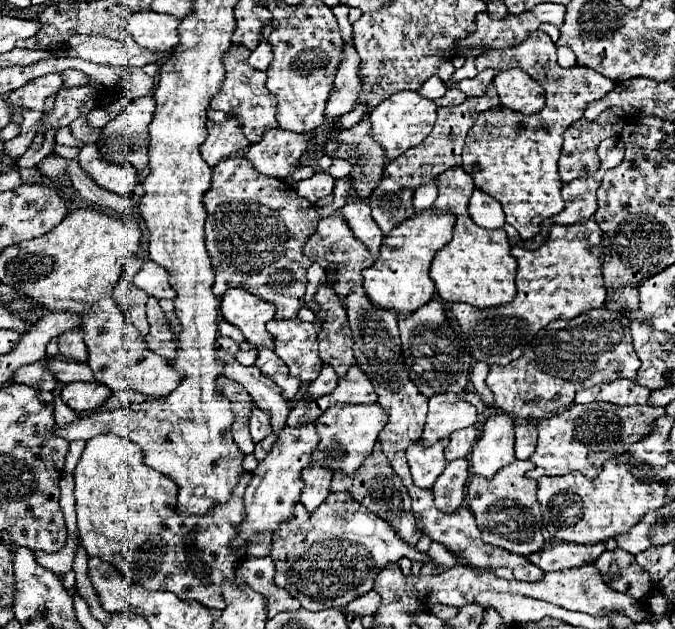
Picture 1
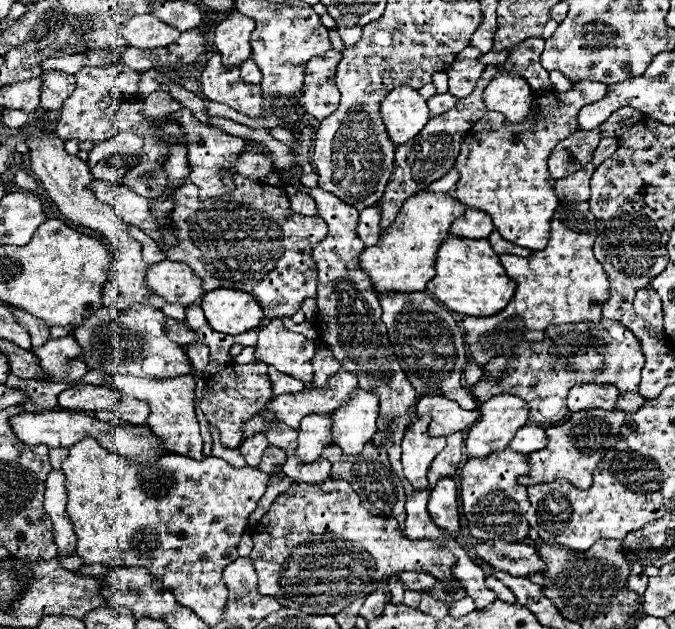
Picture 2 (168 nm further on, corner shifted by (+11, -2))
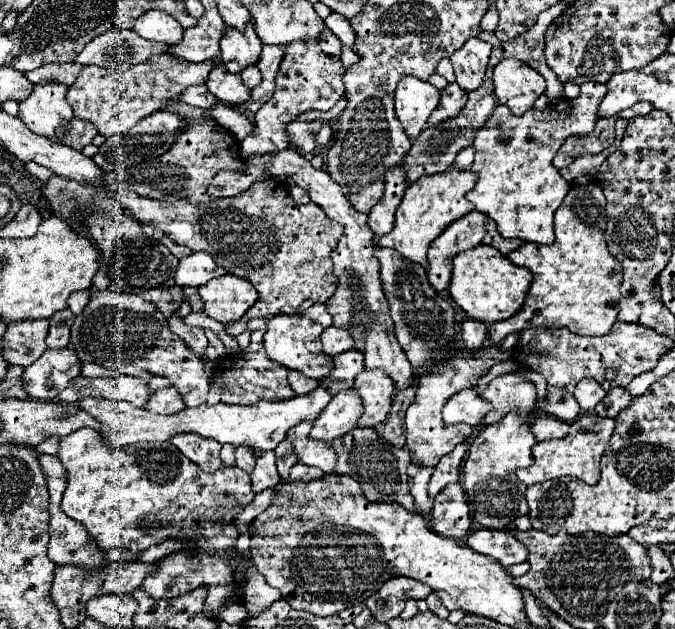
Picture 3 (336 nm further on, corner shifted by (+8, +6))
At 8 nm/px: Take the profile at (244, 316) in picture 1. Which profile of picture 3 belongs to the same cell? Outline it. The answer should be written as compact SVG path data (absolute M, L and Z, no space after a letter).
M233 274L213 278L197 290L203 300L203 312L221 324L237 322L257 302L253 284Z

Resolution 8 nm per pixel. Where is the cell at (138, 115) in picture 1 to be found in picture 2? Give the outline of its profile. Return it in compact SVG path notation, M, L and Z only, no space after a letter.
M156 90L152 92L142 106L142 116L146 120L154 120L154 118L166 118L168 114L176 112L180 106L180 102L176 102L166 90Z

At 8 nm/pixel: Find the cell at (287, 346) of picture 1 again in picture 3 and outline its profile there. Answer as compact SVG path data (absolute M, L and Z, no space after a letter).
M273 316L267 324L267 332L265 332L265 350L267 356L273 362L279 362L281 366L289 368L289 370L297 370L303 372L309 378L315 380L323 380L331 370L333 370L333 358L323 354L323 344L321 344L321 334L323 334L323 326L319 322L313 322L305 316Z

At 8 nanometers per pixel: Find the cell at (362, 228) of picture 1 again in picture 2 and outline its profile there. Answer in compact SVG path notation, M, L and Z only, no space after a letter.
M376 206L364 208L360 212L360 220L358 220L356 232L358 232L360 240L364 242L364 246L374 246L378 242L378 236L382 232L382 228L378 226L378 220L380 220L380 214L378 214Z

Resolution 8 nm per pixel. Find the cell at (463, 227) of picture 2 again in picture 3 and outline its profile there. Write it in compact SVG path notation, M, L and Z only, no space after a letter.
M473 210L467 216L453 222L439 238L435 238L427 250L427 278L431 286L441 292L451 280L451 262L455 254L471 250L483 240L483 226L487 216Z

